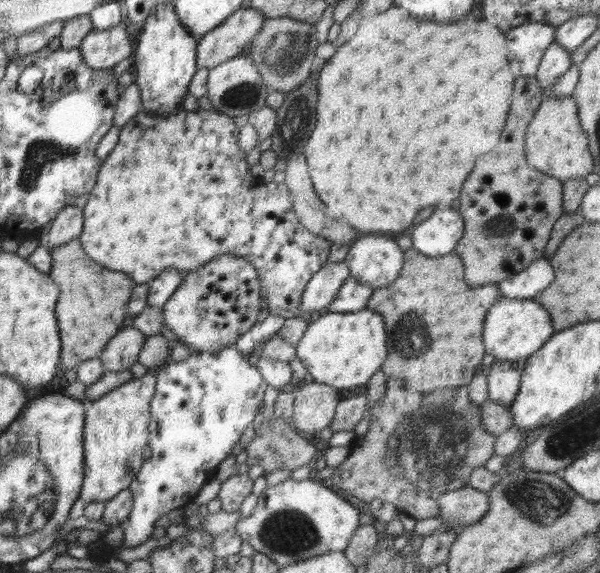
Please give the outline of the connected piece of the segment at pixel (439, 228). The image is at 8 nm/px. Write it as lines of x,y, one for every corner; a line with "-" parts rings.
436,210
428,220
418,224
412,232
412,248
429,257
452,253
464,236
464,221
459,211

